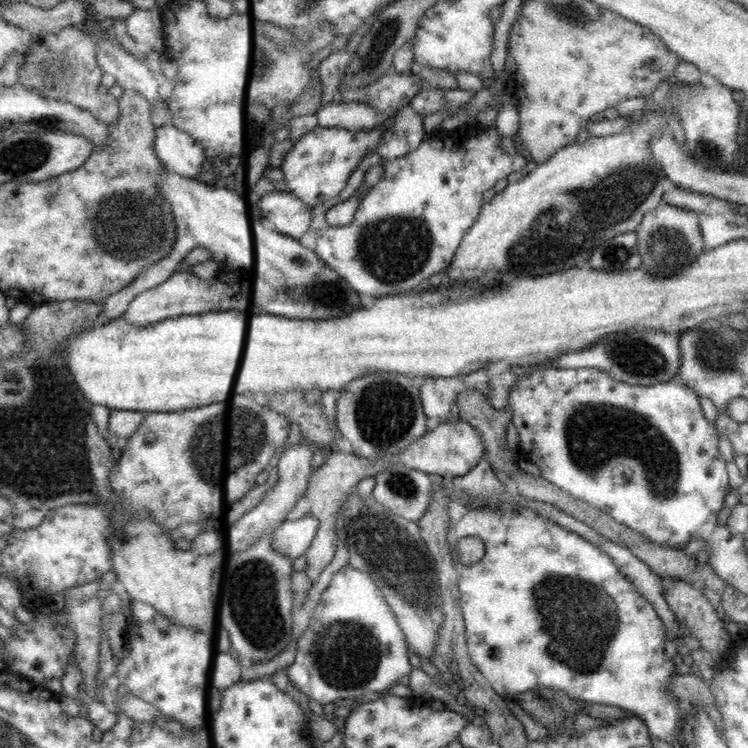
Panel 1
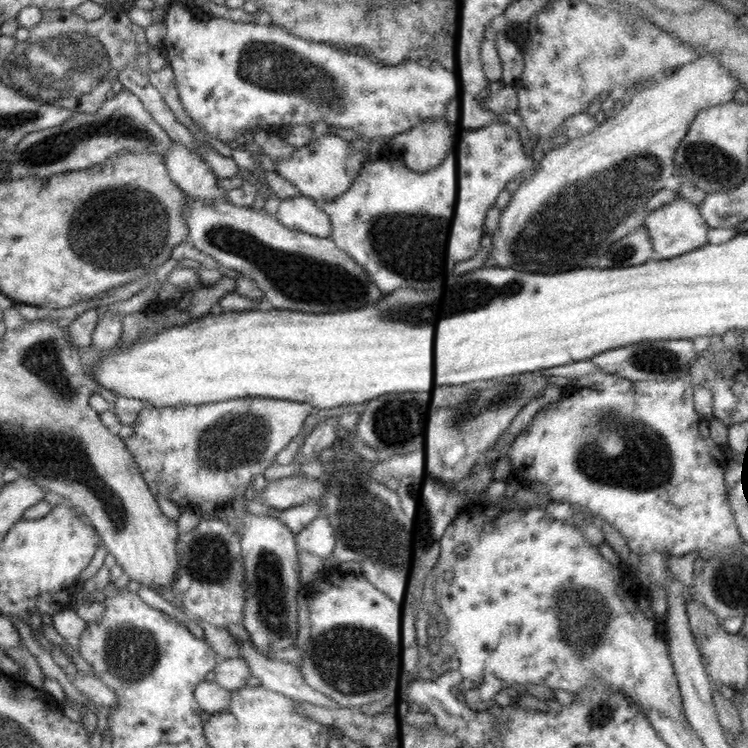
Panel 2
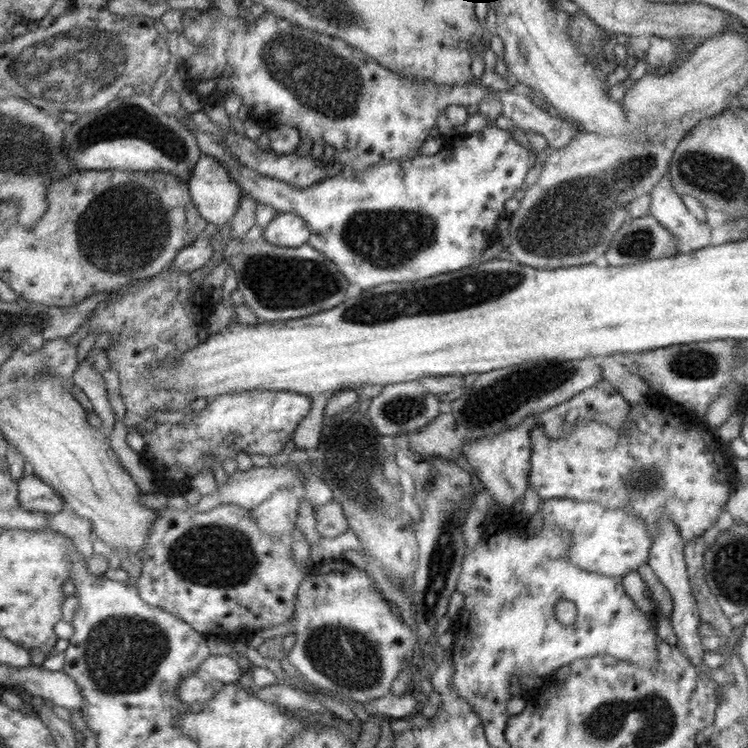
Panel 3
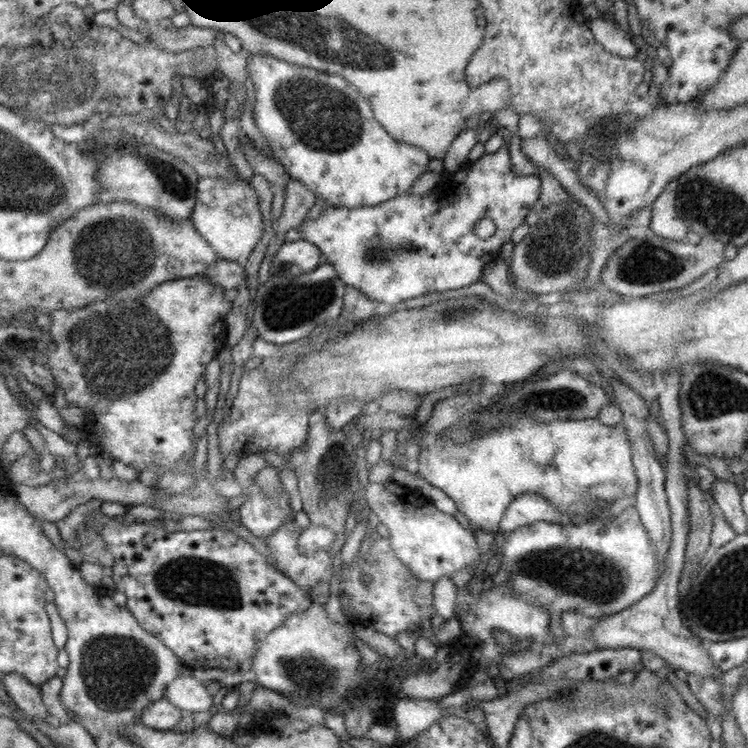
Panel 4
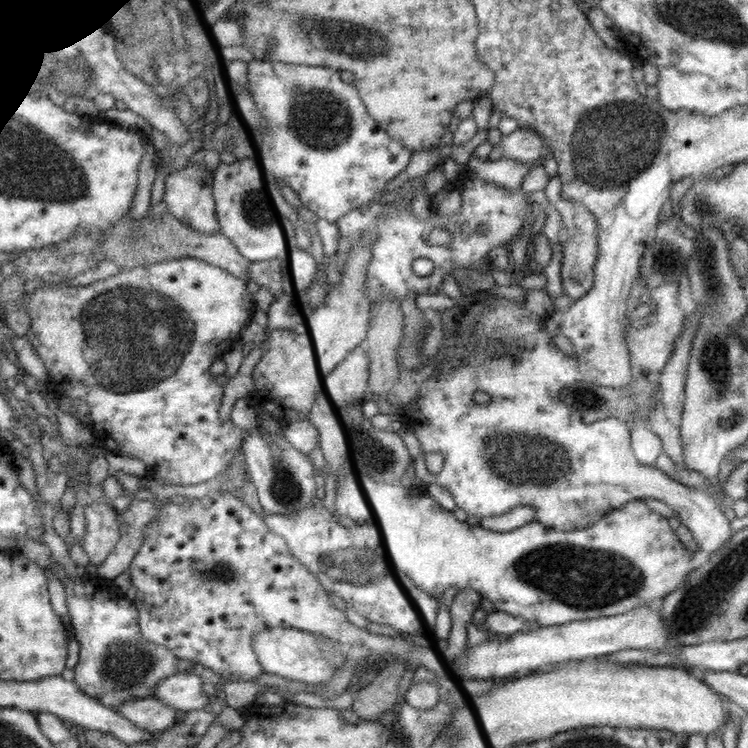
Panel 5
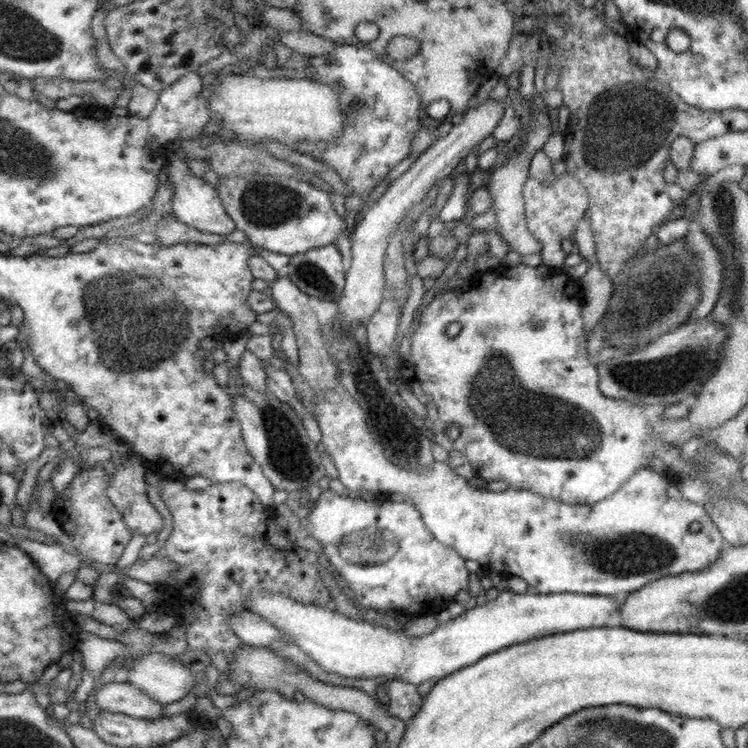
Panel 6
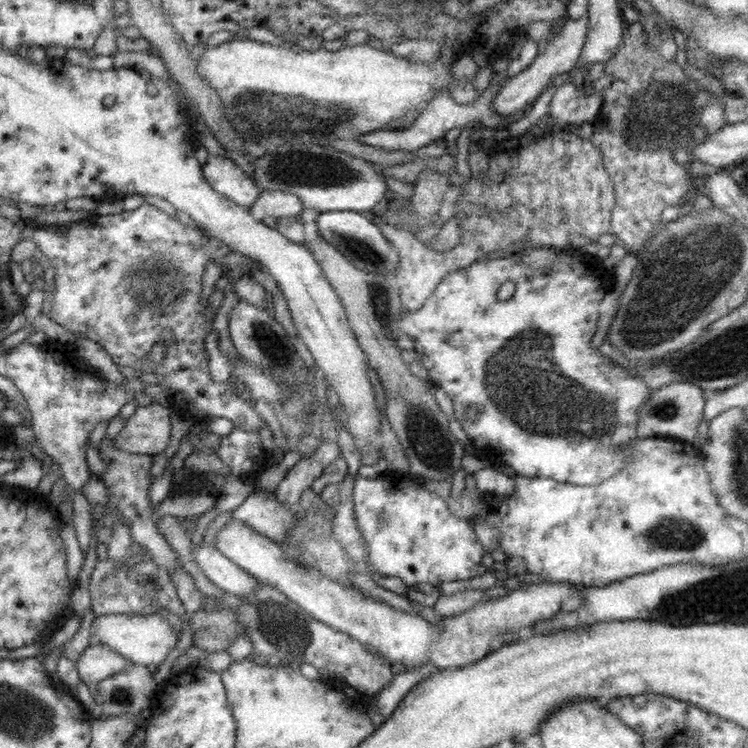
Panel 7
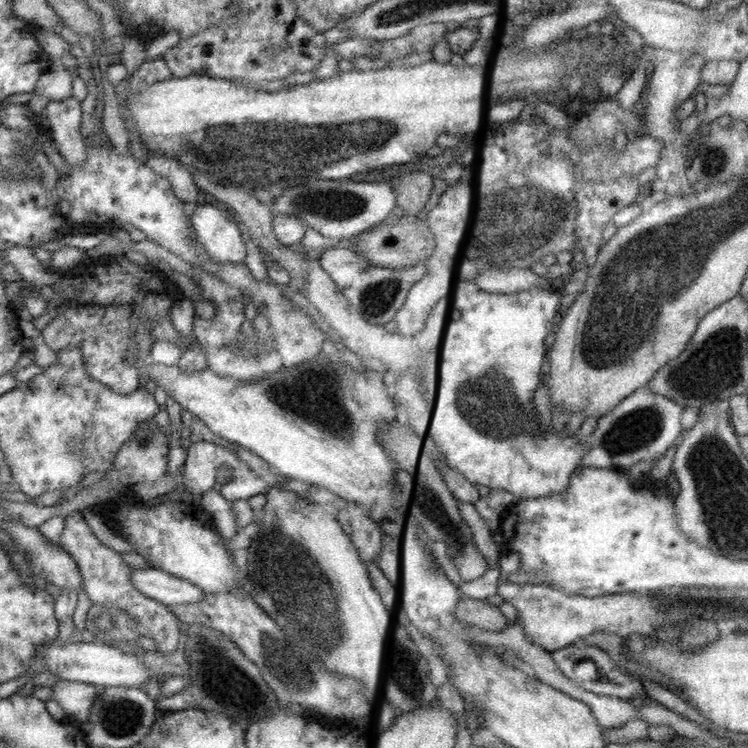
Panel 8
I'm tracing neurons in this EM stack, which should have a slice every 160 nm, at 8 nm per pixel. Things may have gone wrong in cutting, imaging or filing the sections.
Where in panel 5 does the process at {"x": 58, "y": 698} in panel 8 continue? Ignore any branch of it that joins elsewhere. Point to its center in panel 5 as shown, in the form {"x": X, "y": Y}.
{"x": 150, "y": 715}

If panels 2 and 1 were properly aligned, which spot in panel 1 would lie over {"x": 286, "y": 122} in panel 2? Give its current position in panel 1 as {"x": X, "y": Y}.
{"x": 279, "y": 119}

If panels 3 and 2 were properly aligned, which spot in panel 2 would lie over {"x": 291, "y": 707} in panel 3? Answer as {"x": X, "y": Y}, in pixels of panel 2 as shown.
{"x": 286, "y": 715}

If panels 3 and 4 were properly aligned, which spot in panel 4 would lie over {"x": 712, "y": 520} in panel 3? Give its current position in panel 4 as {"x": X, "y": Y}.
{"x": 707, "y": 556}

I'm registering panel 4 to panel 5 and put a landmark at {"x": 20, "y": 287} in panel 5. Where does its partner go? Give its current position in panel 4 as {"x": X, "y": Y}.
{"x": 5, "y": 303}

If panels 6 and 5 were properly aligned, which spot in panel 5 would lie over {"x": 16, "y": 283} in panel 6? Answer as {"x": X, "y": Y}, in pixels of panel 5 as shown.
{"x": 15, "y": 307}

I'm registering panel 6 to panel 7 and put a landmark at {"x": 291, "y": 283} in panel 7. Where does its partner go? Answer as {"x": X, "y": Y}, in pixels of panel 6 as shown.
{"x": 274, "y": 330}

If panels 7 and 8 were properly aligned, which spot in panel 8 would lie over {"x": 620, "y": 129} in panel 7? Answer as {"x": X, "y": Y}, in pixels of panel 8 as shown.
{"x": 578, "y": 134}

